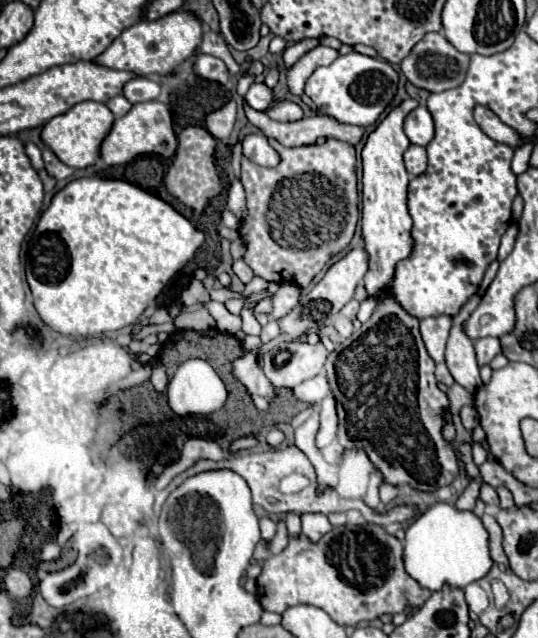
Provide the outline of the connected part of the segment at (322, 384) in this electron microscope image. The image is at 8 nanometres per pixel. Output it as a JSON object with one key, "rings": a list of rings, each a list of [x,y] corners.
{"rings":[[[324,374],[312,378],[312,380],[306,380],[302,384],[298,384],[294,390],[294,396],[300,400],[300,402],[308,402],[308,404],[318,404],[322,402],[328,394],[330,394],[330,386],[328,386],[328,380]]]}

